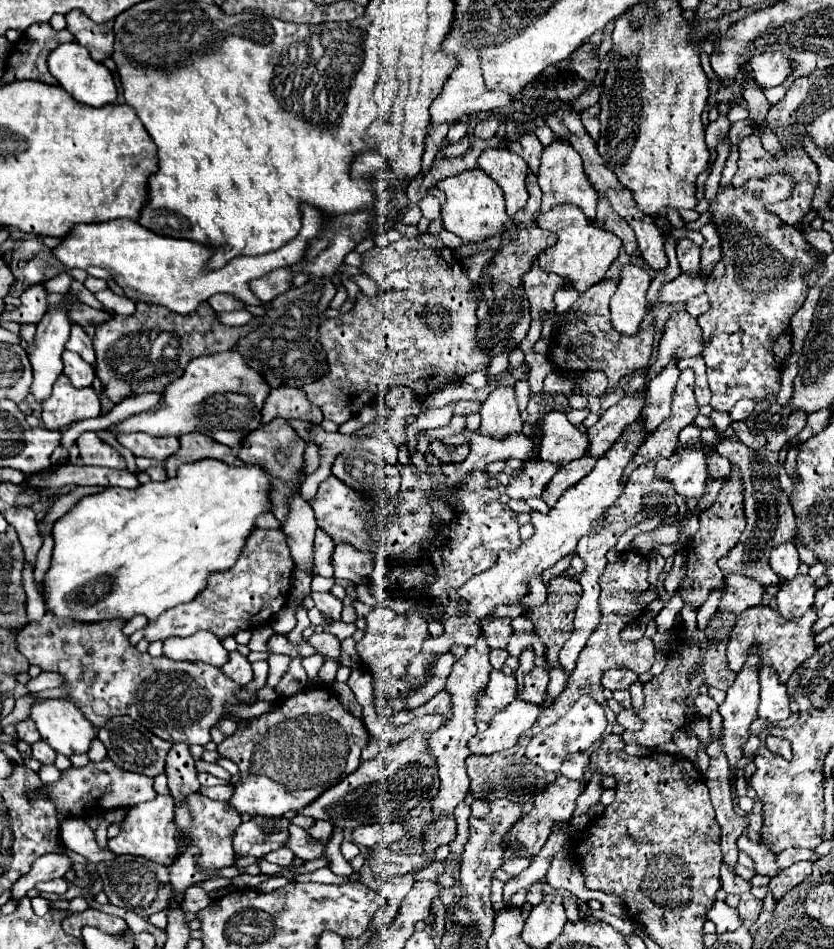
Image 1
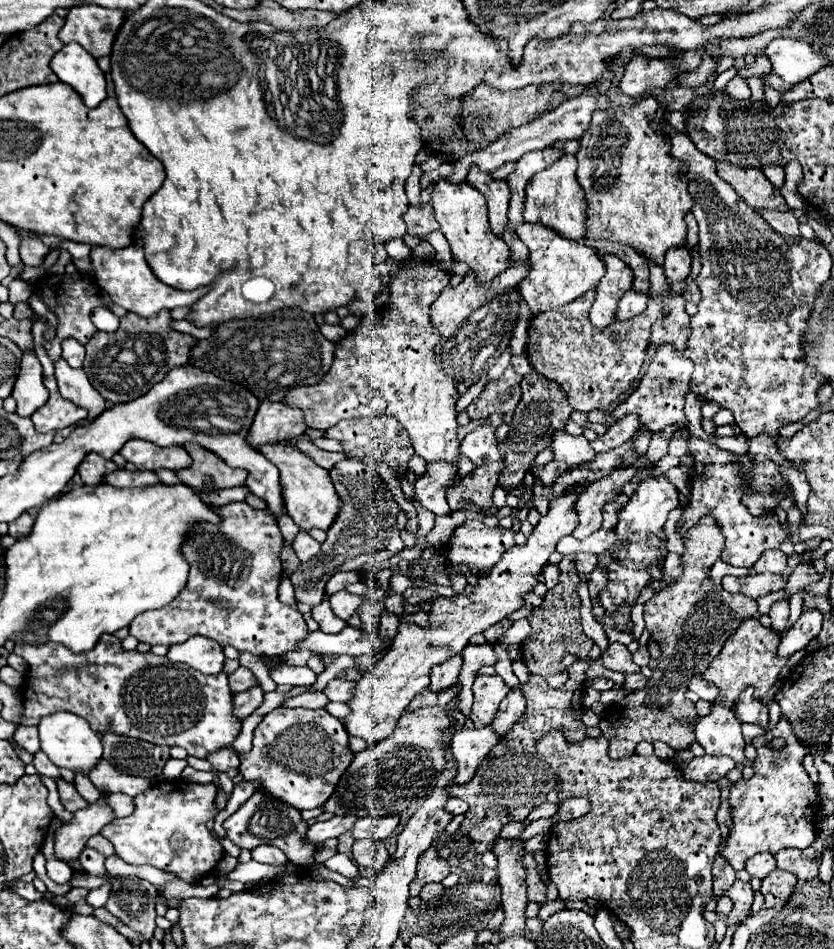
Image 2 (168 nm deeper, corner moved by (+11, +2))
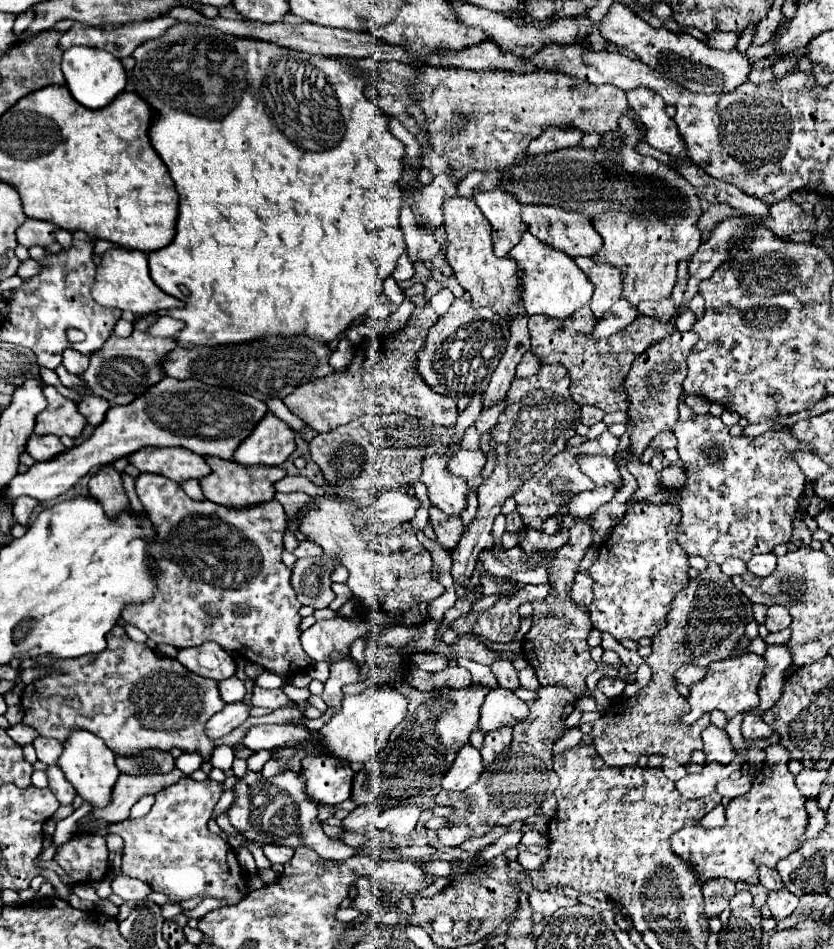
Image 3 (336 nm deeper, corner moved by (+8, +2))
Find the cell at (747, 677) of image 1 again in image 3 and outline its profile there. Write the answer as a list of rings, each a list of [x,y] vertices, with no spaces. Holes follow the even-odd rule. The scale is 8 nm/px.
[[[710,724],[704,732],[702,732],[702,742],[704,742],[704,754],[706,754],[706,762],[720,762],[720,764],[728,764],[736,758],[736,750],[730,742],[730,736],[726,734],[726,730],[720,730],[718,726]]]

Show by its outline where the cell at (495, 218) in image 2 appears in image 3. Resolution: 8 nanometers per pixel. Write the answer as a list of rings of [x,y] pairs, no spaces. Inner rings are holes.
[[[500,188],[490,192],[476,190],[474,202],[492,224],[492,240],[496,256],[506,256],[518,244],[522,232],[528,228],[520,220],[520,204],[512,198],[512,194]]]

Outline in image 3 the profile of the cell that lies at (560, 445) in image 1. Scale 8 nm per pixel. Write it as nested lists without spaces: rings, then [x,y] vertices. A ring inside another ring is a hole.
[[[578,454],[576,460],[578,460],[582,472],[588,478],[592,478],[592,482],[596,486],[602,486],[602,484],[608,484],[608,482],[620,482],[622,480],[614,458],[592,456],[592,454]]]

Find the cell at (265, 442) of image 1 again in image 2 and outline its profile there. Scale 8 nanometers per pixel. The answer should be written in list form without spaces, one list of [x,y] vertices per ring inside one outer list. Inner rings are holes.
[[[273,444],[273,446],[263,446],[259,450],[267,460],[271,460],[279,472],[281,472],[281,486],[283,486],[283,496],[285,496],[285,508],[293,522],[301,530],[329,530],[333,520],[337,518],[337,512],[341,510],[341,498],[337,496],[337,490],[331,482],[331,476],[327,470],[317,466],[309,456],[299,452],[297,448],[291,448],[287,444]]]

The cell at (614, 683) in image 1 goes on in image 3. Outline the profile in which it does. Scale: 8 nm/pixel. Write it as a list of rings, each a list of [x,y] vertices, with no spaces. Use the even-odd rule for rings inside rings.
[[[602,678],[602,680],[596,684],[596,690],[604,692],[604,694],[608,696],[608,700],[614,702],[614,700],[622,694],[624,686],[626,686],[626,682],[624,682],[622,678]]]

